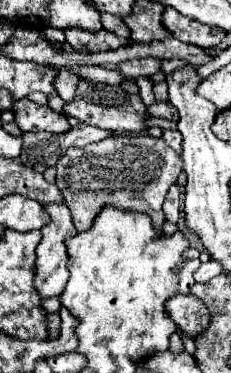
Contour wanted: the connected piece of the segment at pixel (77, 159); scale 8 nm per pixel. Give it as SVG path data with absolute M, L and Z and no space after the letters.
M122 135L108 137L80 149L70 147L56 169L56 185L64 195L64 203L72 213L72 221L78 233L88 231L92 227L92 221L104 207L144 213L152 219L152 225L162 231L162 203L170 185L176 183L182 171L182 159L162 139L154 139L148 135Z

